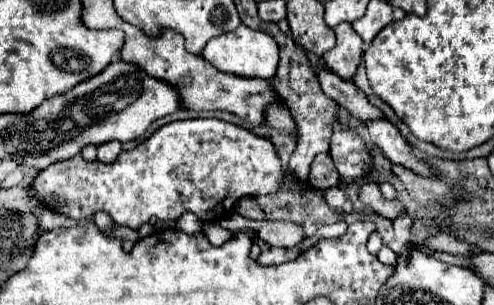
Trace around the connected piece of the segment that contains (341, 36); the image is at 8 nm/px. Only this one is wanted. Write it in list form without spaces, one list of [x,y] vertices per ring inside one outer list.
[[[344,22],[334,28],[336,32],[336,46],[328,50],[322,58],[326,66],[344,80],[352,80],[356,68],[362,60],[362,38],[352,30],[352,24]]]

